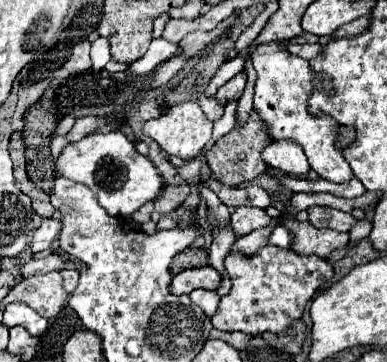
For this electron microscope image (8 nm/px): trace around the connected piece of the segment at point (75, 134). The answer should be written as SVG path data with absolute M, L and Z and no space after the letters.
M98 116L80 118L80 120L76 120L76 124L72 126L72 130L66 134L66 140L68 140L68 142L78 142L78 140L82 140L84 136L88 136L92 130L100 128L102 124L106 124L106 118L98 118Z

